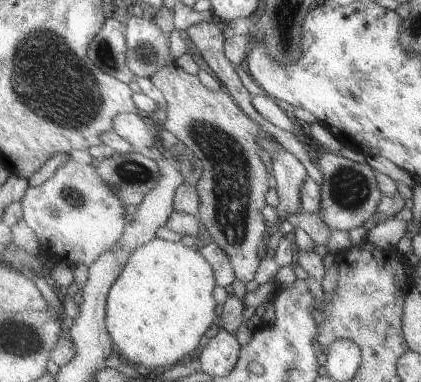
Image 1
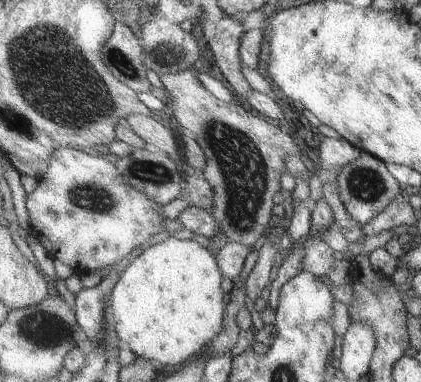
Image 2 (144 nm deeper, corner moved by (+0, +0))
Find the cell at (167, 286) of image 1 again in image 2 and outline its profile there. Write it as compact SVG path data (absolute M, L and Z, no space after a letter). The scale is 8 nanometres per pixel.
M169 238L159 246L149 246L121 272L121 280L113 292L115 296L111 308L121 340L129 344L137 358L147 358L159 366L179 366L191 356L201 356L203 350L207 350L207 346L211 346L213 340L225 330L227 306L223 278L225 274L219 266L219 258L195 240Z

